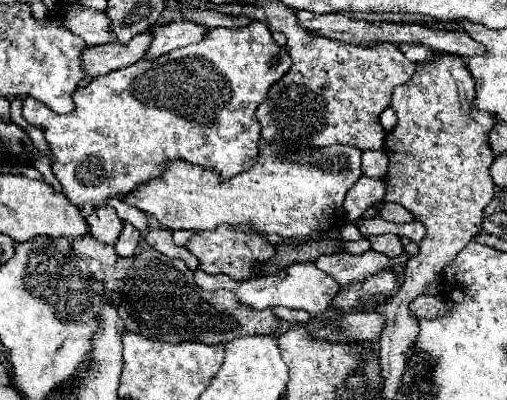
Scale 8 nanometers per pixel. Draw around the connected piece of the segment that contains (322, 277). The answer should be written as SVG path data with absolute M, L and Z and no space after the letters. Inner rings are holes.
M299 263L299 265L287 267L274 275L255 276L243 281L234 281L223 273L211 275L211 273L197 269L195 279L197 279L197 285L203 289L213 289L213 279L215 279L215 285L219 289L233 291L237 295L239 303L245 307L251 307L251 309L267 309L267 307L279 307L281 305L281 307L289 307L289 309L303 309L311 315L329 307L331 299L339 291L339 283L335 279L331 279L329 275L325 275L321 269L317 269L313 263Z

